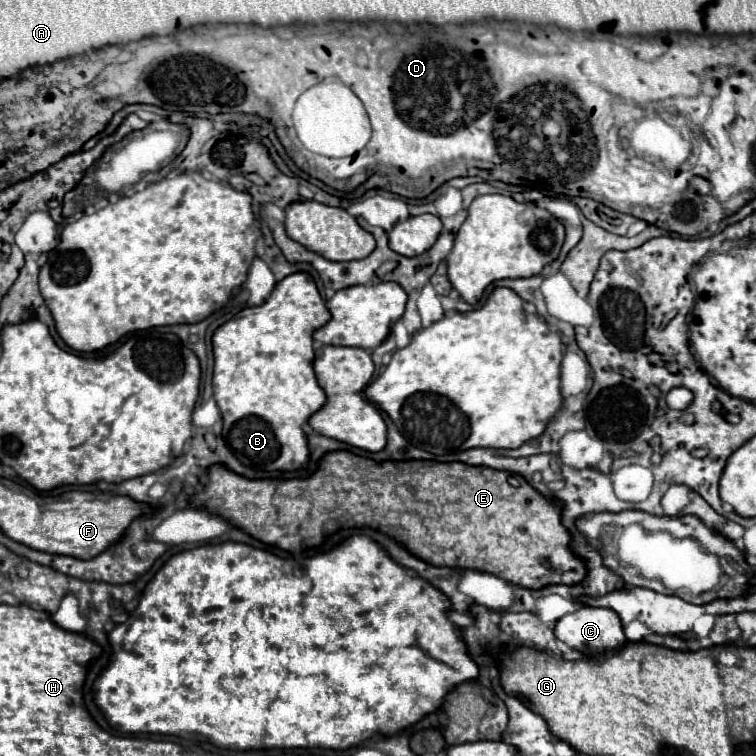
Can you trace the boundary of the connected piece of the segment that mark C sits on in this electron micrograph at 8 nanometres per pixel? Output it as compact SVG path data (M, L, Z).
M579 607L575 613L563 615L555 625L555 637L587 657L601 655L603 651L617 651L627 643L623 635L623 625L617 613L611 609L601 609L601 607Z

